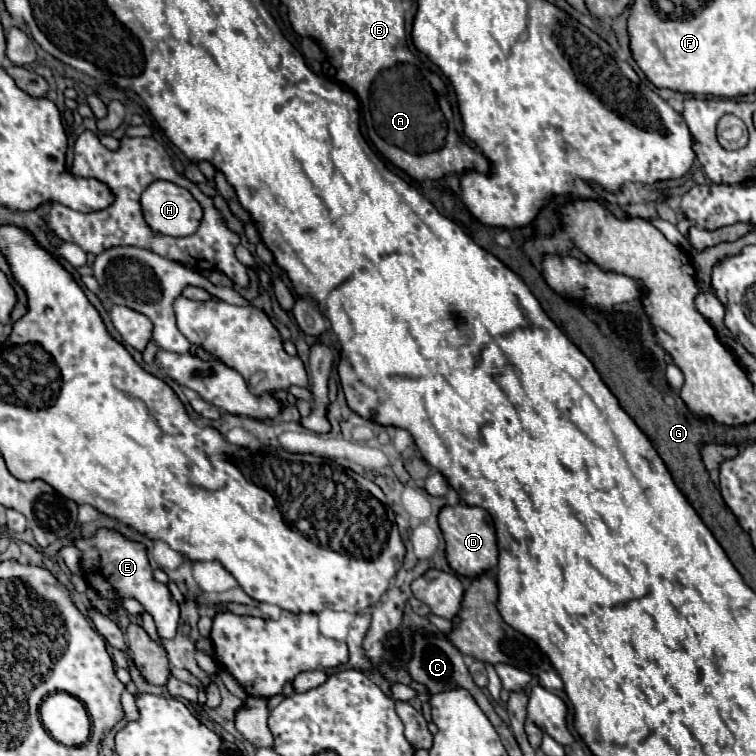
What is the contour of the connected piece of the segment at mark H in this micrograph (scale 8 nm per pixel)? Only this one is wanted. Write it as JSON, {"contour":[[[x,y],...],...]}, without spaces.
{"contour":[[[158,180],[150,184],[142,194],[142,212],[146,224],[152,228],[152,232],[160,236],[192,236],[202,220],[202,206],[196,202],[196,198],[182,186]]]}

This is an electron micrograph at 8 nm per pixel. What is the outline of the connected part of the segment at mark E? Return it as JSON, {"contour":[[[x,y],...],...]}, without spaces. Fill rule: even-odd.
{"contour":[[[100,530],[92,538],[78,540],[76,546],[84,552],[82,568],[86,574],[86,582],[98,594],[112,598],[116,604],[122,604],[124,596],[134,596],[152,614],[160,638],[174,638],[176,636],[176,628],[178,628],[178,620],[180,620],[180,606],[172,598],[168,586],[154,580],[152,568],[150,568],[147,553],[142,544],[130,542],[130,540],[122,538],[120,534],[114,534],[108,530]]]}

